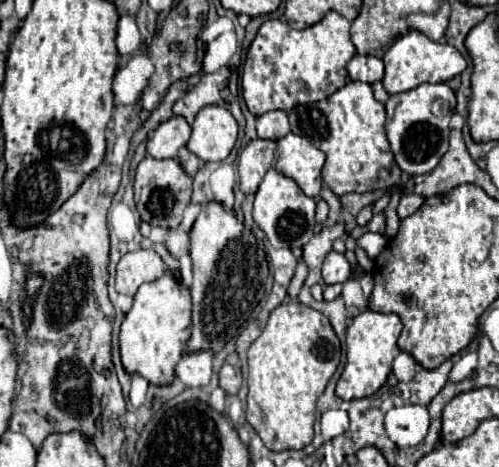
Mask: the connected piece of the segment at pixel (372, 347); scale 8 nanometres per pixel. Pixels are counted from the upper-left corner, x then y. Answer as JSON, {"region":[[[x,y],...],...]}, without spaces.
{"region":[[[374,310],[360,312],[346,330],[348,364],[336,384],[336,396],[340,396],[342,400],[368,398],[378,388],[382,388],[392,370],[392,360],[400,352],[396,346],[400,332],[402,332],[402,322],[396,314],[382,314],[382,312],[374,312]]]}

